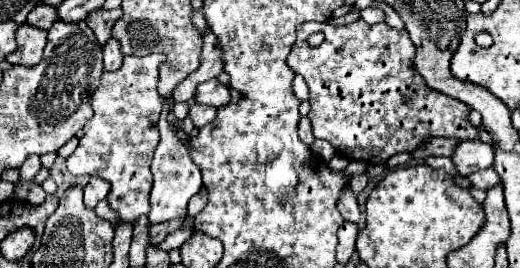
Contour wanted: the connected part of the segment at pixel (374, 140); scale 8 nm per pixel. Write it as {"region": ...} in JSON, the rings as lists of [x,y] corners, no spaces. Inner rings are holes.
{"region":[[[357,19],[343,27],[327,23],[303,23],[297,27],[297,41],[289,53],[289,67],[303,75],[309,87],[309,119],[313,125],[313,135],[317,139],[327,139],[339,155],[365,161],[367,165],[385,163],[391,155],[401,151],[413,151],[431,137],[475,139],[477,129],[467,121],[471,109],[465,103],[427,87],[423,77],[413,67],[413,59],[415,47],[407,31],[391,29],[387,23],[369,25],[363,19]],[[317,31],[325,33],[325,41],[319,47],[311,47],[307,37]]]}

